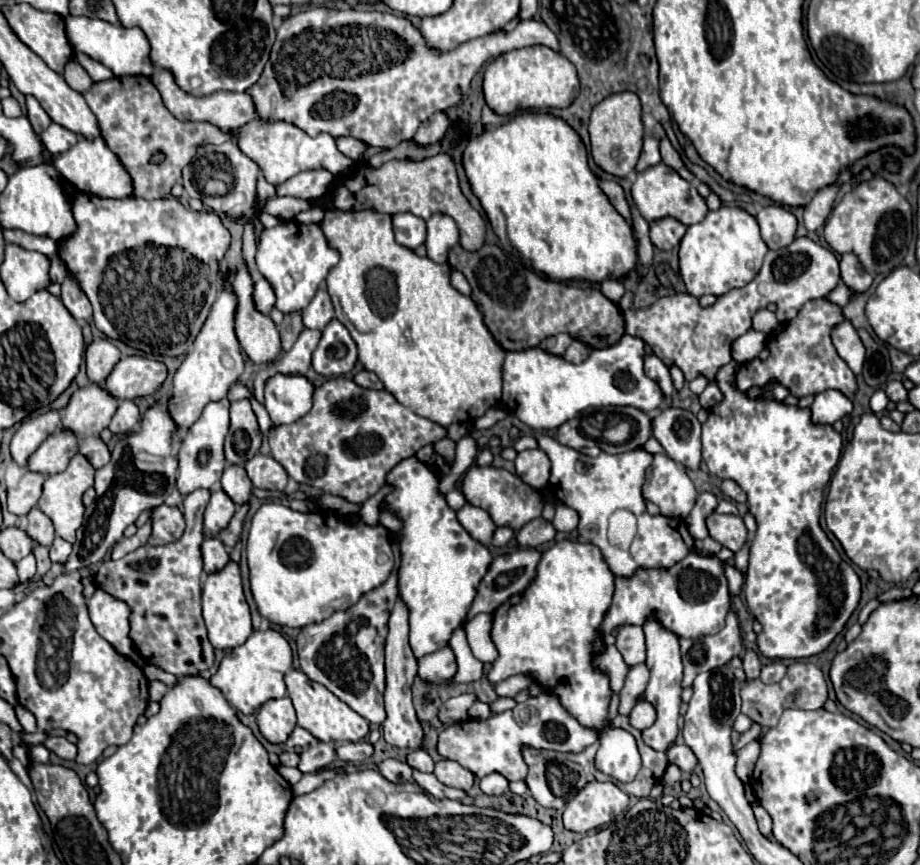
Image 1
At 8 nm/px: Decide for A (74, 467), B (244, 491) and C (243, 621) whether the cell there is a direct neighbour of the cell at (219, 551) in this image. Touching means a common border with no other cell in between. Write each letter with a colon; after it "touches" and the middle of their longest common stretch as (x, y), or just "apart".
A: apart
B: apart
C: touches (218, 570)

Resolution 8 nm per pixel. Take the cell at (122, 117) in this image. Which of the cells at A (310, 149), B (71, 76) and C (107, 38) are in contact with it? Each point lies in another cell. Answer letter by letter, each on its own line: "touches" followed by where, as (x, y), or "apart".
A: touches (185, 120)
B: touches (88, 88)
C: touches (132, 75)

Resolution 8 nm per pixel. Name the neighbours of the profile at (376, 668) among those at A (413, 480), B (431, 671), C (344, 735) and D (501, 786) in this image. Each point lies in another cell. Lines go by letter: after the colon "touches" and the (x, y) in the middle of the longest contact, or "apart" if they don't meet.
A: touches (399, 567)
B: apart
C: touches (334, 695)
D: apart

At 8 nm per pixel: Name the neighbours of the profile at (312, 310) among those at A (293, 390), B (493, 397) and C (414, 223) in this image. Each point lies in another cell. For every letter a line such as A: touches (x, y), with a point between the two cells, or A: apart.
A: apart
B: touches (330, 299)
C: apart

